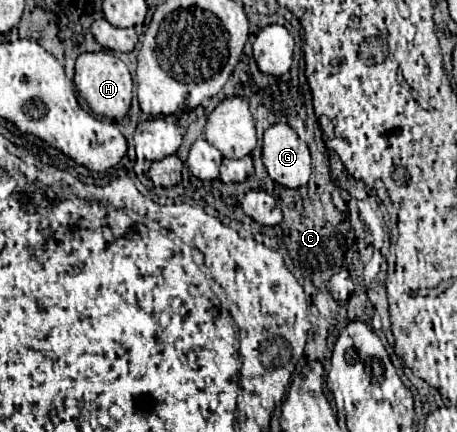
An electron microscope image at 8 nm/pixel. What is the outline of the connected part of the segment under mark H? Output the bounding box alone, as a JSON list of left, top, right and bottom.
[74,51,132,119]

